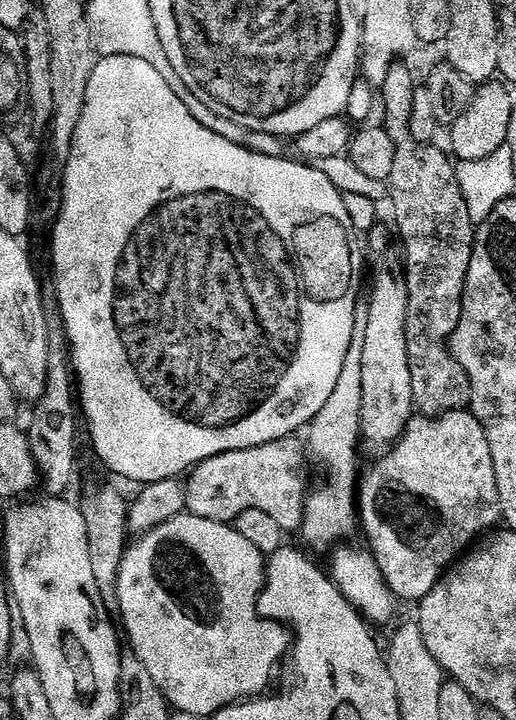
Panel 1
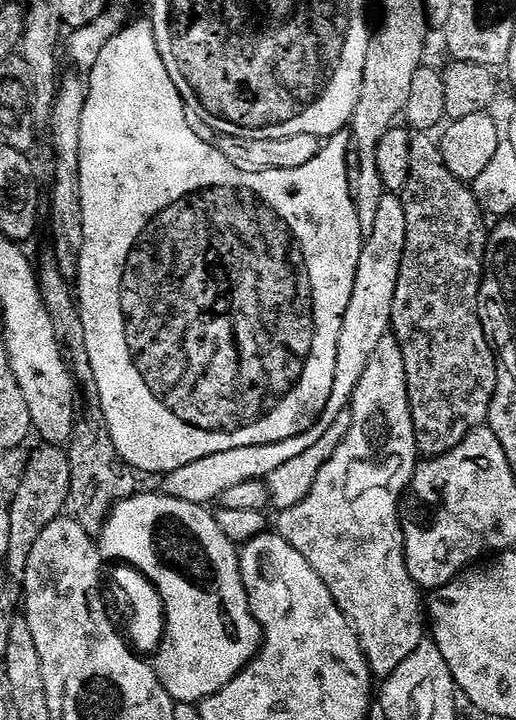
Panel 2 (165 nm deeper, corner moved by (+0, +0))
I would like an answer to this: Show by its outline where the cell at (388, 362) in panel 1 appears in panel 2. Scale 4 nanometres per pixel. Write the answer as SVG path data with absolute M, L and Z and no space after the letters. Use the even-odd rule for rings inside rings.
M384 335L366 362L365 373L353 390L350 401L352 417L346 420L346 431L328 461L318 470L310 490L294 506L283 509L274 525L275 531L322 578L326 590L352 625L373 677L387 678L420 645L426 636L426 616L422 611L422 592L410 578L404 562L404 532L402 520L396 516L405 489L416 473L418 453L416 431L408 405L406 366L395 336Z

